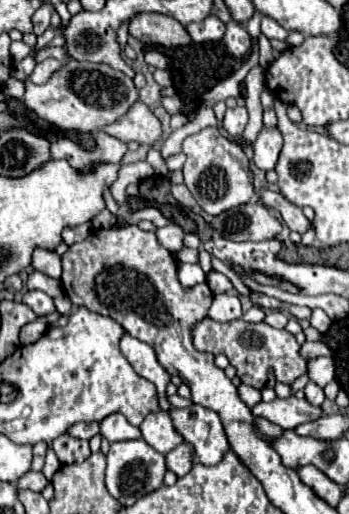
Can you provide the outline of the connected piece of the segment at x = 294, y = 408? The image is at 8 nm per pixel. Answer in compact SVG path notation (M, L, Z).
M295 396L289 398L275 398L273 402L259 402L253 408L253 416L263 416L281 428L297 428L299 424L311 422L321 418L321 406L313 406L305 398L299 400Z

